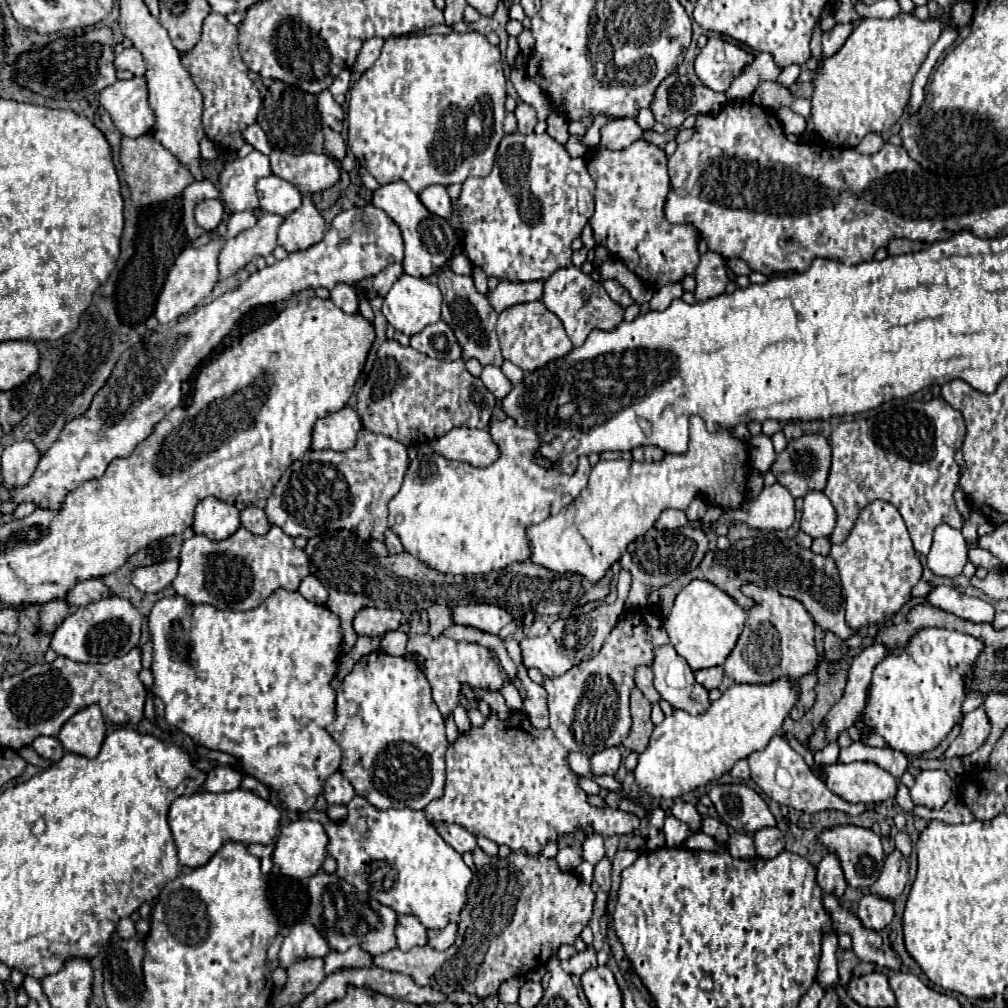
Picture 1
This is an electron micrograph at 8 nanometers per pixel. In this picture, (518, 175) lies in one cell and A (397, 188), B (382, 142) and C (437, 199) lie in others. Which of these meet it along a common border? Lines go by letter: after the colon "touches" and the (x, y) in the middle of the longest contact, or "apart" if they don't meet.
A: touches (454, 232)
B: touches (492, 164)
C: touches (451, 210)

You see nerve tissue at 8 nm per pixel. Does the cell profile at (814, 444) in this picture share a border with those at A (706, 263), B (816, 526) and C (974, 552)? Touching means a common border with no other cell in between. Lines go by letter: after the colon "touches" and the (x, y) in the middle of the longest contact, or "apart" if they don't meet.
A: apart
B: touches (812, 491)
C: apart

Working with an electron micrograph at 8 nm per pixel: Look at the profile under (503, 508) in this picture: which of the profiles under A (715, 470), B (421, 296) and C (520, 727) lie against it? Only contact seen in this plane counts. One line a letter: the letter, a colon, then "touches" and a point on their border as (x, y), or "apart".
A: touches (554, 514)
B: apart
C: apart

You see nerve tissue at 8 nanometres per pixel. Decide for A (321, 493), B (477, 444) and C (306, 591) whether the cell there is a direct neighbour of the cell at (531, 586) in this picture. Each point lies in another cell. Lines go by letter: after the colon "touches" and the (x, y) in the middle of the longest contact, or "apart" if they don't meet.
A: touches (338, 530)
B: apart
C: touches (322, 585)

